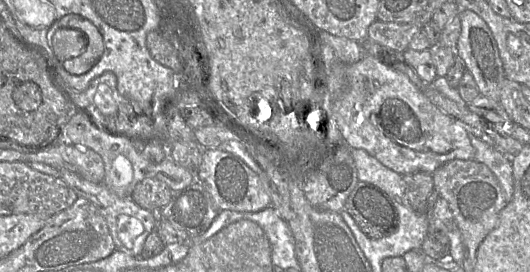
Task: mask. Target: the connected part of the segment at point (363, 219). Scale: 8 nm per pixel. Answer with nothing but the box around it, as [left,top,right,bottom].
[344,181,398,239]

